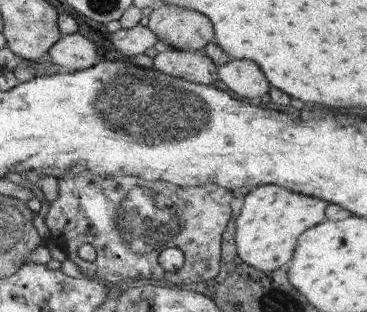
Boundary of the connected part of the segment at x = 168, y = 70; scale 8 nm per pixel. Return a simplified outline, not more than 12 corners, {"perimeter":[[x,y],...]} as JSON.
{"perimeter":[[168,49],[153,69],[213,85],[219,67],[204,53]]}

